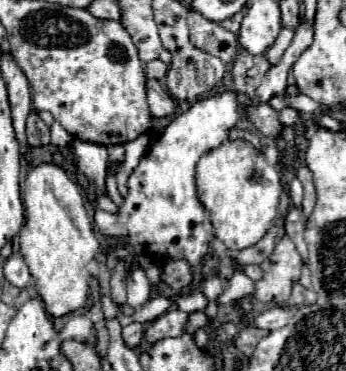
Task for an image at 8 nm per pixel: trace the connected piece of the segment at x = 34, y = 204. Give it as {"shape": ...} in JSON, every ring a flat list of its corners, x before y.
{"shape":[[39,164,25,178,25,224,19,232,21,254,35,278,35,288,51,316,63,316,85,306,89,290,87,262,99,252,79,187,59,164]]}

